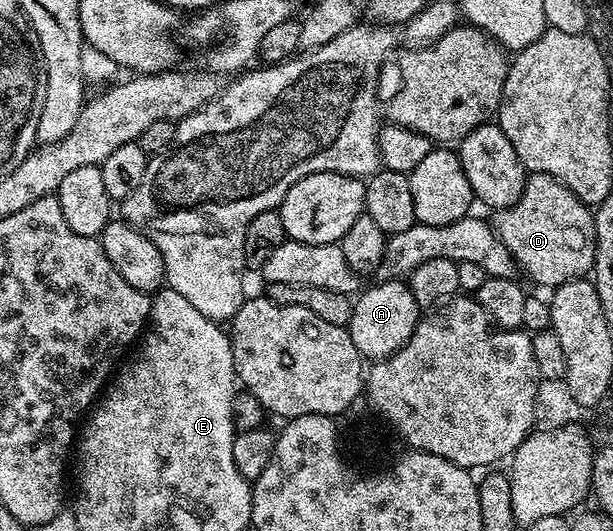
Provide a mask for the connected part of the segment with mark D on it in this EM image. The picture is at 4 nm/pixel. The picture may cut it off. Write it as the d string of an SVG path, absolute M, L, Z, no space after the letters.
M531 174L521 196L512 206L498 211L493 218L495 237L509 248L516 267L539 286L554 288L575 278L587 278L595 269L595 215L573 191L548 174Z

